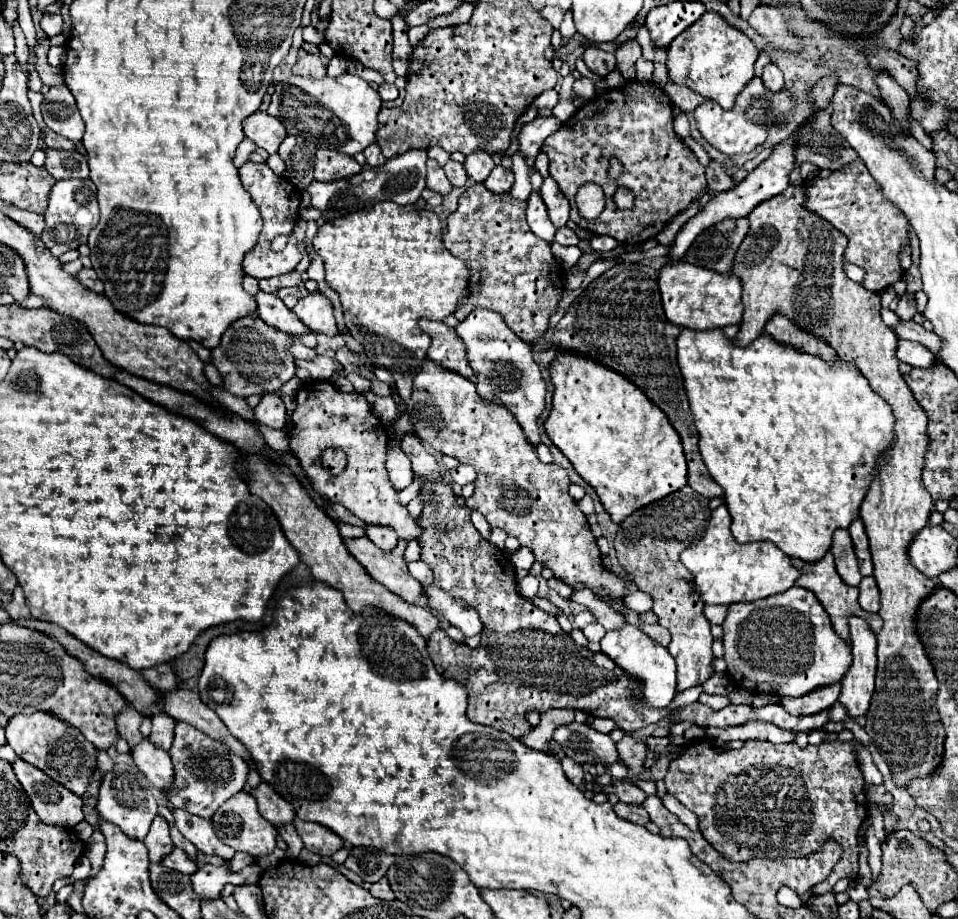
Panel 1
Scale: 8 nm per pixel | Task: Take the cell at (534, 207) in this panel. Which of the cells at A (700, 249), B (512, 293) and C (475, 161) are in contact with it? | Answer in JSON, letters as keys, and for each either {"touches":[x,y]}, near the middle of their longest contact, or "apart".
{"A":"apart","B":{"touches":[531,229]},"C":"apart"}

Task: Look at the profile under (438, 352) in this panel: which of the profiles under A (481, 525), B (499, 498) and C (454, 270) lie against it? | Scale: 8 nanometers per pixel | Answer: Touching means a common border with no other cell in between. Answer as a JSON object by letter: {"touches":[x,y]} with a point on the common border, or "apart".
{"A":"apart","B":{"touches":[451,370]},"C":{"touches":[425,331]}}

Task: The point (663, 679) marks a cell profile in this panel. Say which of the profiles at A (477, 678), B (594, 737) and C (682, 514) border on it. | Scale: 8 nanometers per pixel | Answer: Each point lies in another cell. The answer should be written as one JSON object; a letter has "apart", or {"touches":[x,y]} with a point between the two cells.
{"A":{"touches":[633,679]},"B":"apart","C":{"touches":[674,668]}}

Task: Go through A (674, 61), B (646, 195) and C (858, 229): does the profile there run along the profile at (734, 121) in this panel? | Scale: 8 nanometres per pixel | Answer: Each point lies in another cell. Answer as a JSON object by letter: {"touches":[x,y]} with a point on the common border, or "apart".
{"A":{"touches":[735,98]},"B":"apart","C":"apart"}

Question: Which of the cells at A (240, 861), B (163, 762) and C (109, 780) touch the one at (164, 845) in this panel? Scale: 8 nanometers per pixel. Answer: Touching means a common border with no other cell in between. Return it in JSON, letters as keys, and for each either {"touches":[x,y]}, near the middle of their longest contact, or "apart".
{"A":"apart","B":"apart","C":{"touches":[150,827]}}

